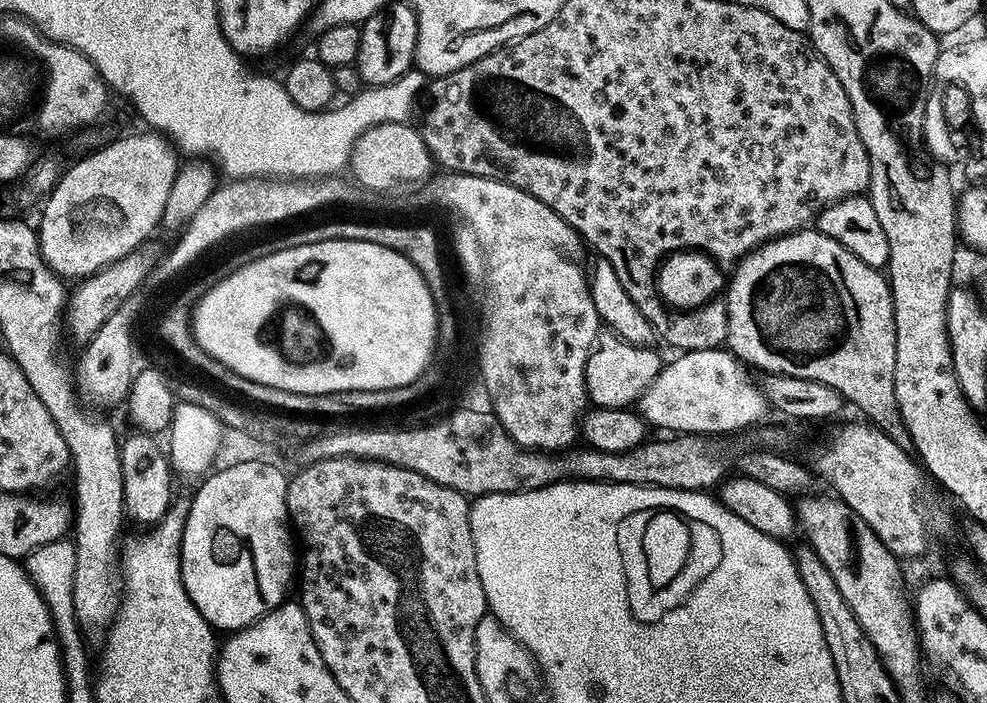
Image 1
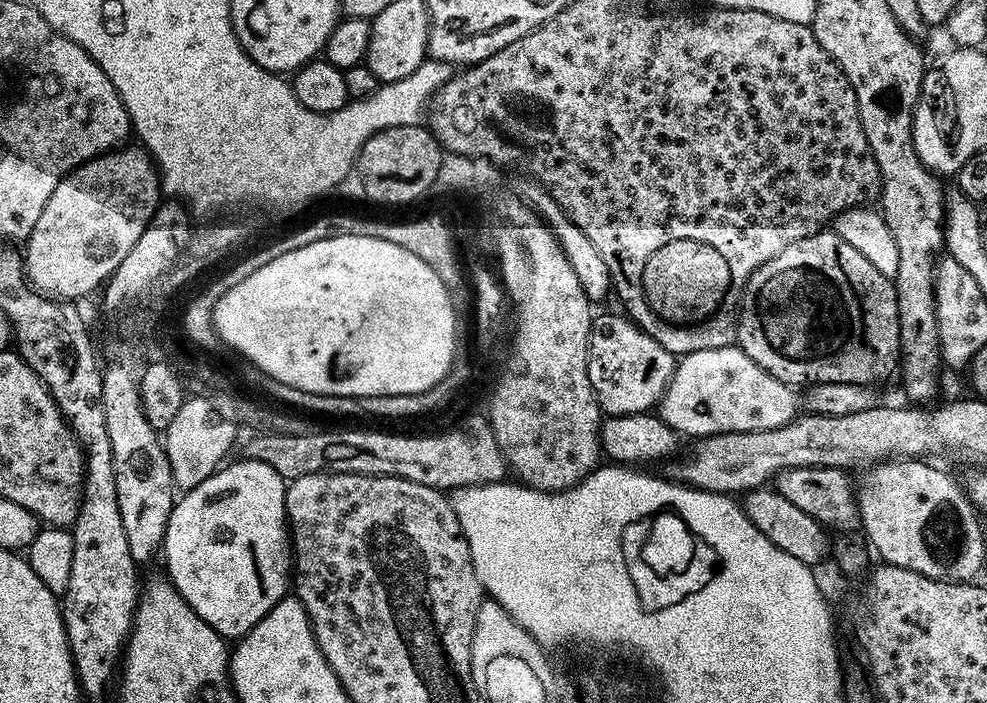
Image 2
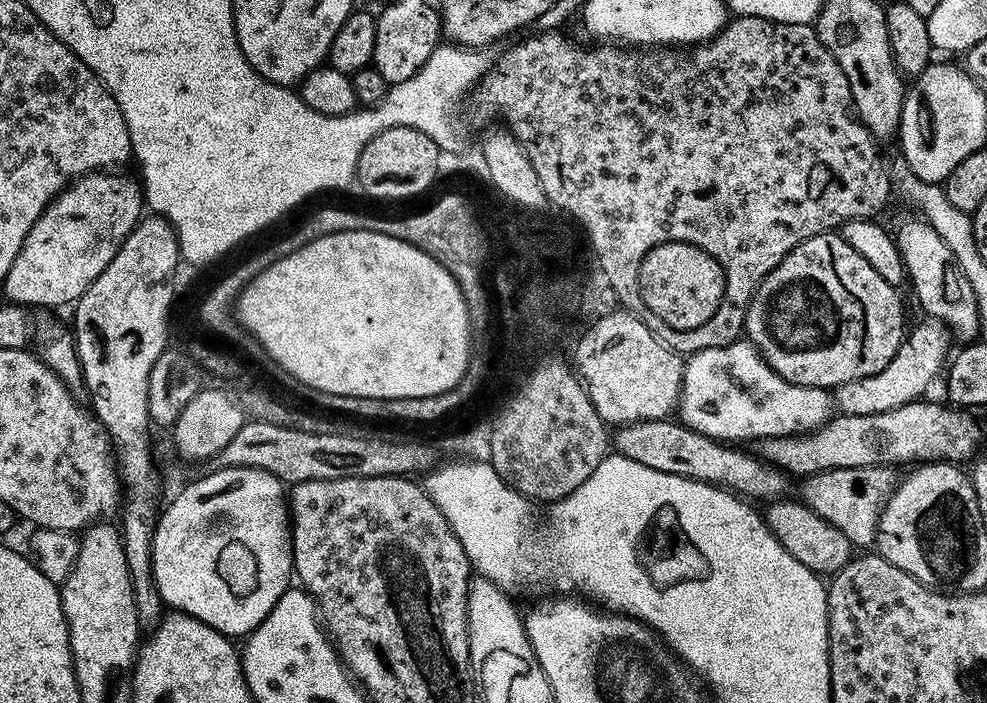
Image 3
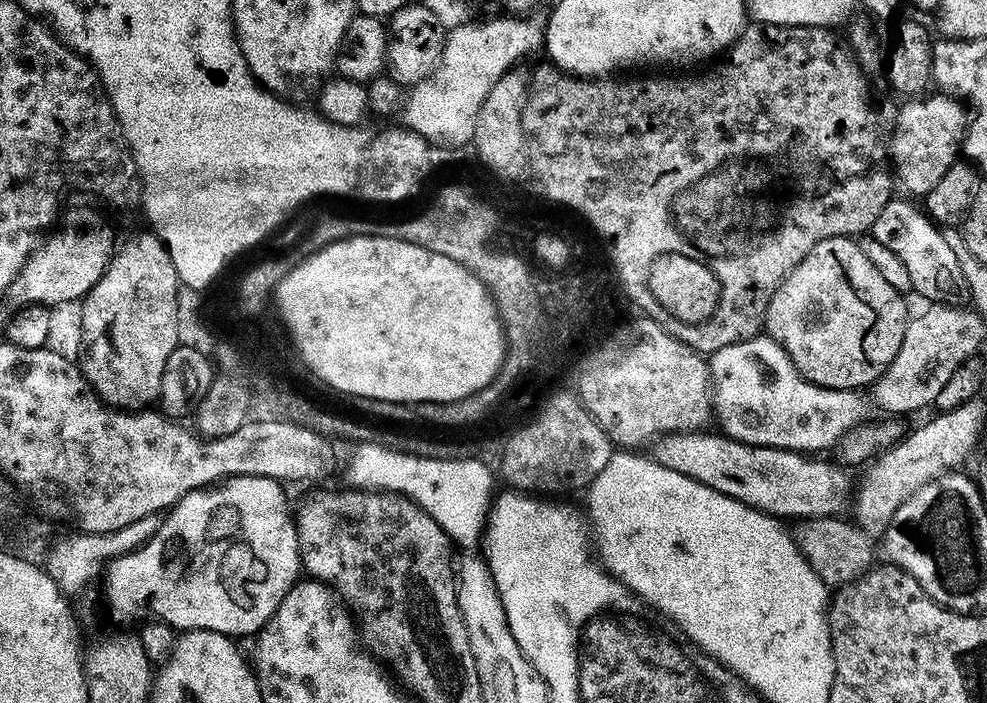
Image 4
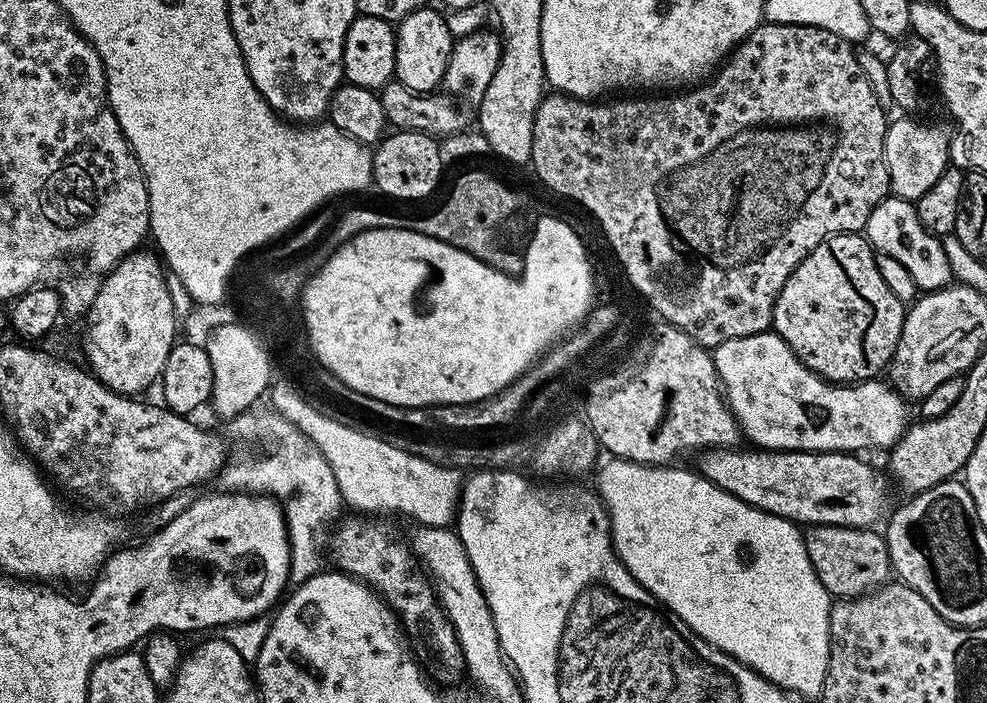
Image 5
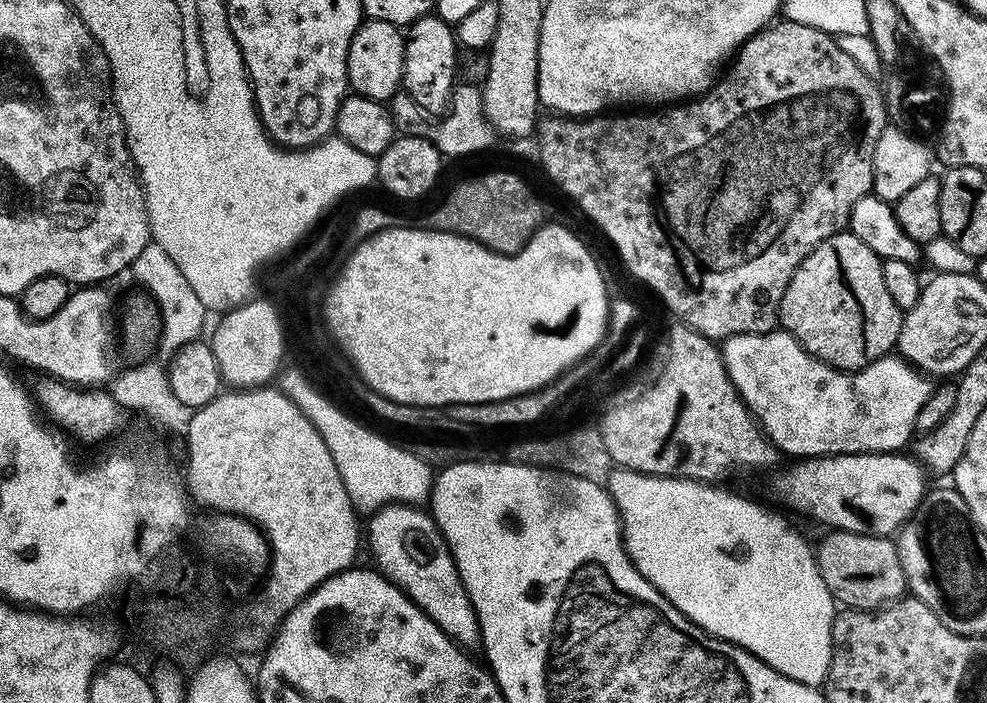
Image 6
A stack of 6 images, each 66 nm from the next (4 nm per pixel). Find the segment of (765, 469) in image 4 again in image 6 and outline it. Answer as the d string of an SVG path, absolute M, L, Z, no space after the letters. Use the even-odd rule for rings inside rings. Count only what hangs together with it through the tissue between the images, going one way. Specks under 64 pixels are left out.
M844 452L840 456L800 458L792 462L789 468L781 467L775 473L777 476L772 480L772 492L778 503L804 516L813 516L820 524L829 524L829 529L891 537L899 533L906 521L915 514L916 507L926 495L924 465L911 455L904 455L900 452Z

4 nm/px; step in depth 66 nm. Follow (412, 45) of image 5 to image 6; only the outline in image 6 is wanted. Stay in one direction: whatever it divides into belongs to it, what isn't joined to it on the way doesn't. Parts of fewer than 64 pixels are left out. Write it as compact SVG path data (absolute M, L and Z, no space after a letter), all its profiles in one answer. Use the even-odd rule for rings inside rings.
M429 14L418 18L413 24L407 25L404 37L404 82L403 91L410 98L414 98L421 106L436 113L447 113L452 102L452 92L458 83L456 77L456 48L458 41L453 25L446 23L443 18L435 14Z

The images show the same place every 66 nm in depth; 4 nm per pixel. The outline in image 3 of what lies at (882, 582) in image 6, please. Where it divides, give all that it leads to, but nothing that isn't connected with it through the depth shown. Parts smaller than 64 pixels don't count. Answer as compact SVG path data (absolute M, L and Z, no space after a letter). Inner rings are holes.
M788 499L773 500L767 505L766 519L774 538L778 538L778 542L782 542L790 555L802 562L802 566L817 574L834 574L839 568L846 566L854 556L854 545L846 538L846 534L826 522L826 518L814 514L814 510L810 510L799 499Z

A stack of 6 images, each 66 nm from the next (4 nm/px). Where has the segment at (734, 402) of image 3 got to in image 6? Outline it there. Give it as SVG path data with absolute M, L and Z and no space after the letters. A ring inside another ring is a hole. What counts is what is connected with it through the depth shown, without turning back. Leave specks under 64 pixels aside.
M783 330L731 336L723 341L722 355L730 382L764 429L764 435L781 453L789 452L792 458L840 456L844 452L900 452L903 444L913 439L918 410L926 406L926 398L934 391L933 381L899 355L878 358L857 372L840 372L811 356Z

